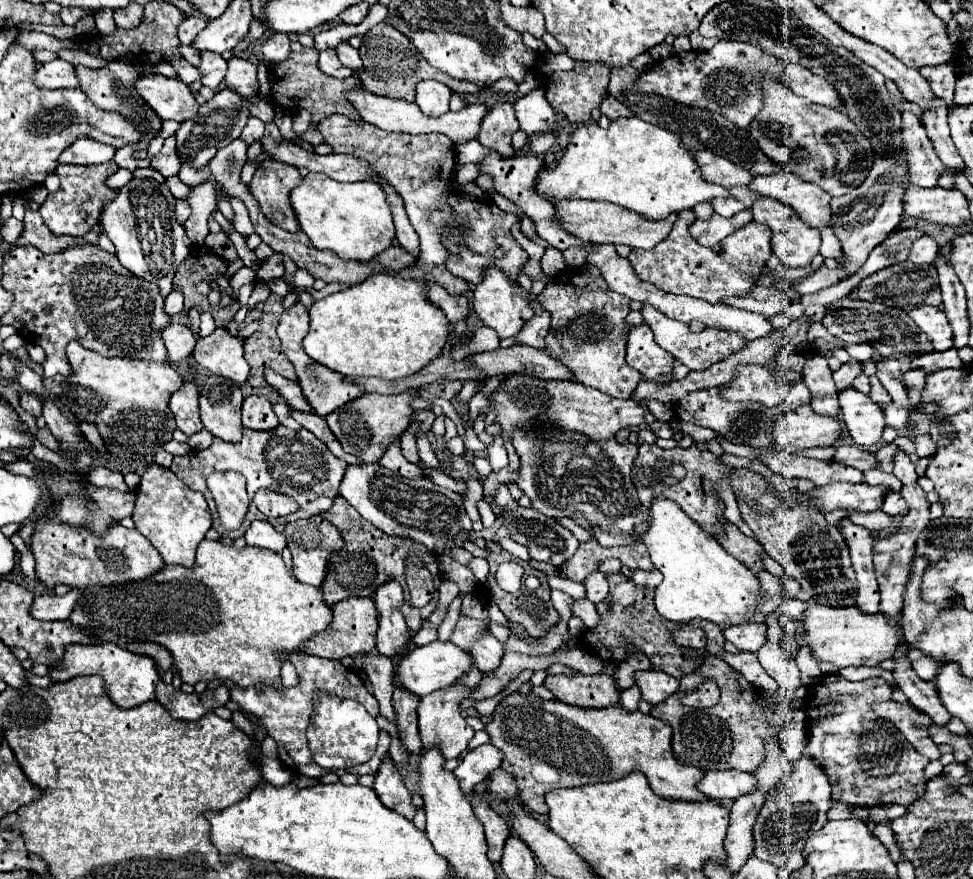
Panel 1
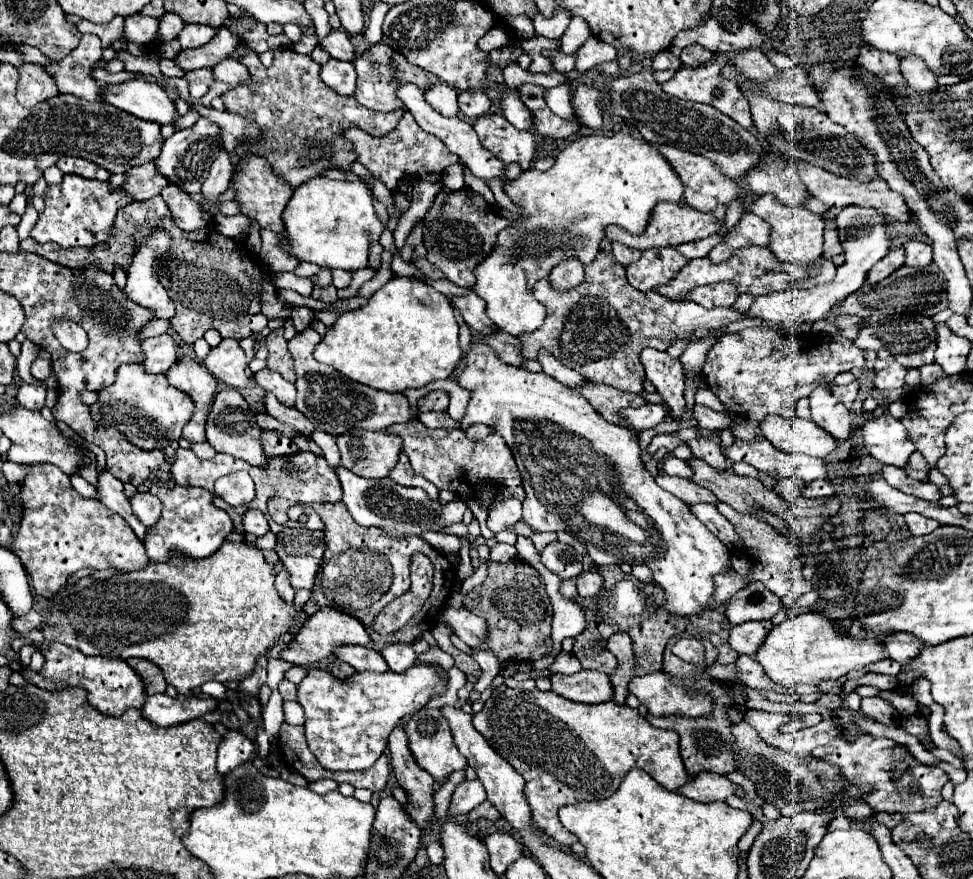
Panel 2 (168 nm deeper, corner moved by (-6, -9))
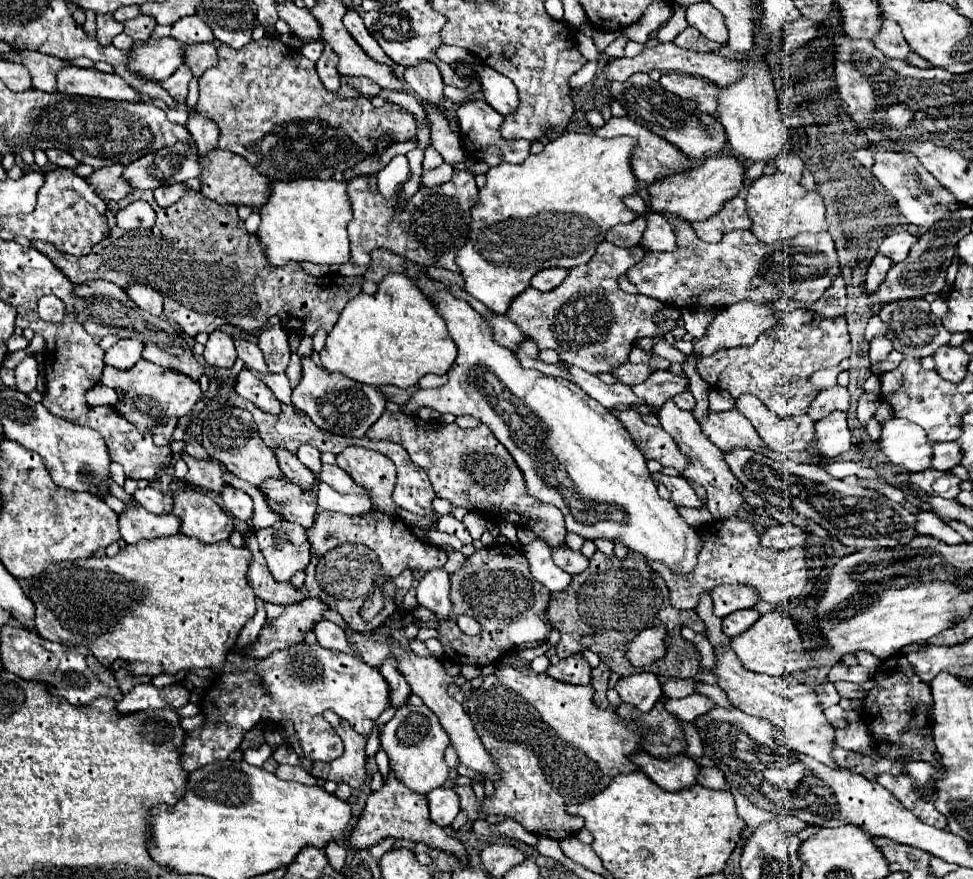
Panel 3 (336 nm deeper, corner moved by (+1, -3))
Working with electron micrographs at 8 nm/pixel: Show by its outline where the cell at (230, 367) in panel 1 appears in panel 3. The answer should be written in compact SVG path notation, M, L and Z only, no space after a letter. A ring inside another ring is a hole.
M221 330L209 334L209 342L205 344L203 356L205 356L205 362L209 366L215 366L215 368L233 368L235 358L237 358L233 338L227 332L221 332Z

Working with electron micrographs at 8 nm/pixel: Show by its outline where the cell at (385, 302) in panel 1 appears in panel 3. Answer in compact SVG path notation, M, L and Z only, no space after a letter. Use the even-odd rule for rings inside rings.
M387 274L379 282L375 294L359 294L347 302L337 324L327 336L325 348L319 352L321 364L327 370L341 372L351 380L371 386L393 384L399 388L409 388L415 386L429 372L445 374L457 358L457 344L449 336L445 320L437 312L437 306L429 298L425 298L415 280L405 278L405 274Z

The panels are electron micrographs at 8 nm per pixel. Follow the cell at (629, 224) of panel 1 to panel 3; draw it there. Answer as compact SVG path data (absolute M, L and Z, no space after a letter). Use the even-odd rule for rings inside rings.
M713 156L707 158L701 166L693 168L693 174L681 182L681 178L663 178L649 186L649 210L657 214L671 214L683 218L685 222L703 222L721 212L723 204L735 198L741 192L745 168L737 158L731 156Z

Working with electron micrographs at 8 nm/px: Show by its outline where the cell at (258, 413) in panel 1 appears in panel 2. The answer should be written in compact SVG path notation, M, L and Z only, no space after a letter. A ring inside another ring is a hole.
M262 430L262 446L264 446L264 452L268 458L272 456L292 456L298 452L298 446L286 438L284 434L280 432L272 432L272 430Z

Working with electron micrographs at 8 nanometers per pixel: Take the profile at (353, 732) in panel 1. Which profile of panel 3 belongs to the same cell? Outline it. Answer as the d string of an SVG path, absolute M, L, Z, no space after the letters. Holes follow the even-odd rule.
M299 642L289 650L279 650L277 654L259 660L253 670L221 674L201 702L205 726L201 730L187 732L181 760L187 772L193 772L215 760L225 760L239 748L243 734L257 722L263 718L271 722L281 722L287 718L295 724L305 758L311 762L331 762L343 754L343 740L323 718L325 710L333 710L337 716L345 718L357 734L369 738L375 720L389 706L391 688L379 670L365 664L361 658L325 650L317 644L307 646L305 642ZM257 678L265 682L269 694L261 694L261 690L255 688Z

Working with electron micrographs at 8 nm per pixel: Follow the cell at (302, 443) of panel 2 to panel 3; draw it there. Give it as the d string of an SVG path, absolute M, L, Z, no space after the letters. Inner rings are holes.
M301 444L299 450L297 450L297 458L309 468L313 470L315 474L321 472L321 460L319 460L319 450L309 446L309 444Z

